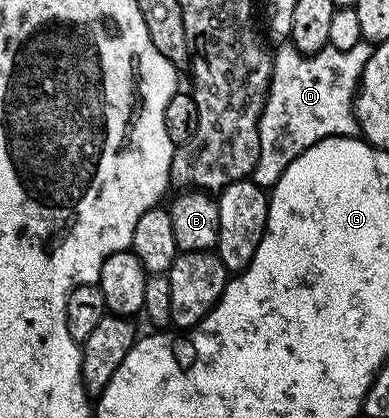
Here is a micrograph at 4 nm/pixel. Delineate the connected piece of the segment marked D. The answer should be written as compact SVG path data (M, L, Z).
M362 42L351 50L324 48L314 56L304 56L292 46L281 46L273 56L269 92L259 122L259 162L252 180L260 188L272 189L287 166L305 148L329 136L352 136L358 131L353 114L353 98L361 82L361 71L369 60L370 45Z

